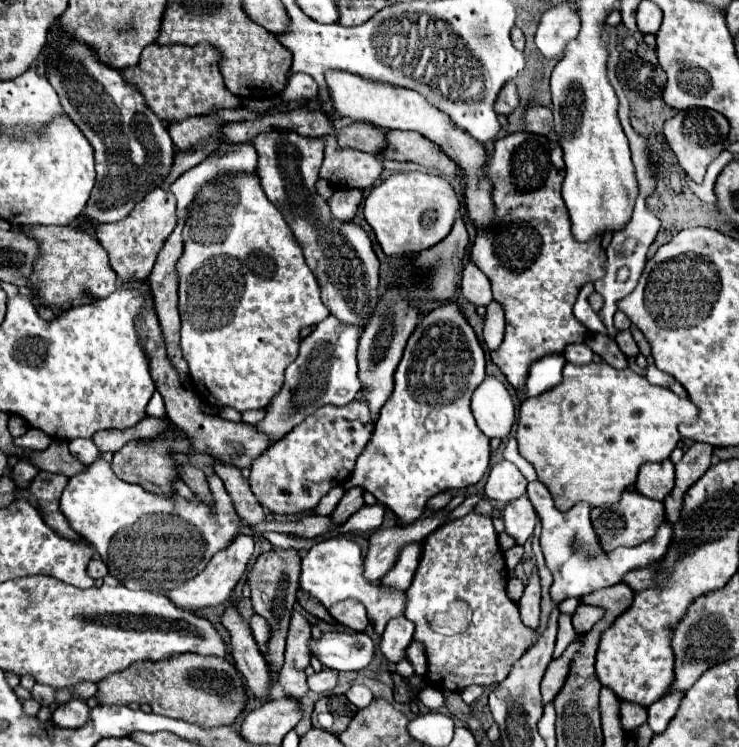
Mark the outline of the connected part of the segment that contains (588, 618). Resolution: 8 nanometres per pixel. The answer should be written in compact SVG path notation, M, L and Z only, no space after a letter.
M581 602L573 614L573 628L577 630L577 634L587 634L593 628L593 624L599 622L603 616L605 616L603 608Z

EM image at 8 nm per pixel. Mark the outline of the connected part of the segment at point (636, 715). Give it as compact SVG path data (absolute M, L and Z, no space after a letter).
M623 702L621 704L621 724L625 730L631 730L639 724L647 722L647 708L635 702Z

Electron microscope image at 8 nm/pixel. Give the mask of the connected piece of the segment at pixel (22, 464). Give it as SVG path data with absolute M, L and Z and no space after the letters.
M19 460L13 466L13 478L17 484L29 484L29 480L39 472L39 468L35 464L31 464L29 460Z

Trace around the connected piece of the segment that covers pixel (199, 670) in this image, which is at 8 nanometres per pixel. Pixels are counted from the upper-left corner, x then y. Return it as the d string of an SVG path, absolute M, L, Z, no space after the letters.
M179 654L165 660L141 660L125 668L123 672L115 672L105 676L99 684L97 700L99 704L149 704L155 714L185 720L191 724L199 724L201 728L213 728L213 726L231 726L245 708L245 694L247 686L243 684L243 678L235 670L235 666L223 658L217 656L197 656L197 654Z

